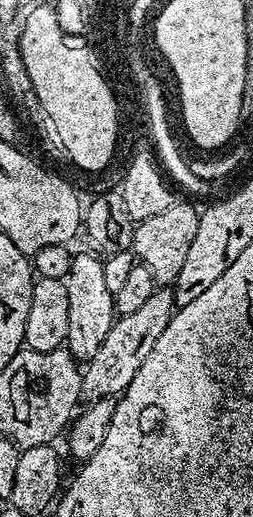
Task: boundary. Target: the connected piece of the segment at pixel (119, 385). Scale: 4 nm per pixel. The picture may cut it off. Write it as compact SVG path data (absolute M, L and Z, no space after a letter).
M158 287L144 302L144 307L132 311L132 315L118 317L112 331L108 331L104 343L100 343L96 355L92 355L92 359L85 362L82 369L81 400L89 403L105 397L117 398L125 393L128 383L132 383L136 371L140 371L140 363L144 363L144 359L148 359L148 351L152 351L152 347L156 347L156 339L160 339L160 335L164 335L164 327L168 327L175 312L173 288Z

